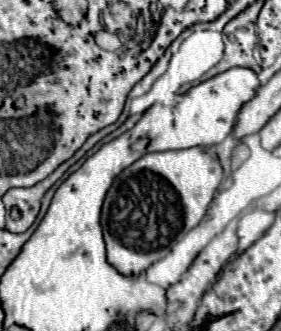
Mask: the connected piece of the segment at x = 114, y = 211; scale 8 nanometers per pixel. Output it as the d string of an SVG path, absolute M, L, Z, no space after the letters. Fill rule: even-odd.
M206 148L144 154L116 176L102 206L102 230L108 262L126 276L138 276L166 256L172 246L204 218L218 186L222 166ZM180 198L180 212L178 212Z

